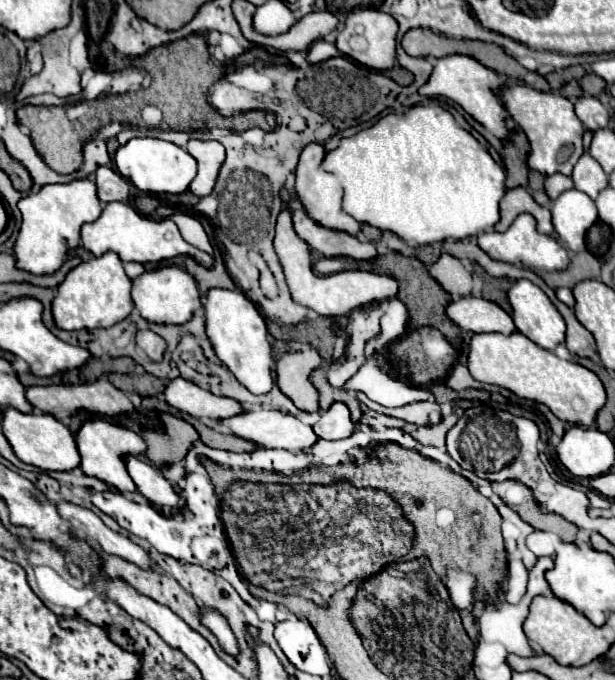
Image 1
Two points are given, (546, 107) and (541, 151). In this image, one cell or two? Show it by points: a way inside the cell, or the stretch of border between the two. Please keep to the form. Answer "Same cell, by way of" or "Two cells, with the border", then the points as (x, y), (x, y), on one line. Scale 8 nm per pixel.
Same cell, by way of (540, 128)

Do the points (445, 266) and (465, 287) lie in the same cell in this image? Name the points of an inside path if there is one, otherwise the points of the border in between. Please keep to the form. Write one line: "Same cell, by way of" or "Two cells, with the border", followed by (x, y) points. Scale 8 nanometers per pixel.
Same cell, by way of (455, 277)

